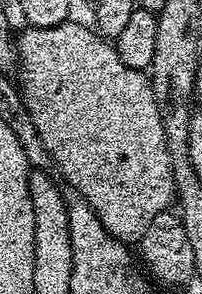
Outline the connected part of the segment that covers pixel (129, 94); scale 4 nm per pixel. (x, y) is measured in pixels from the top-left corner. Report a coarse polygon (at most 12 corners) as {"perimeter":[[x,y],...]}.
{"perimeter":[[74,18],[16,36],[57,175],[123,242],[175,203],[143,69]]}

